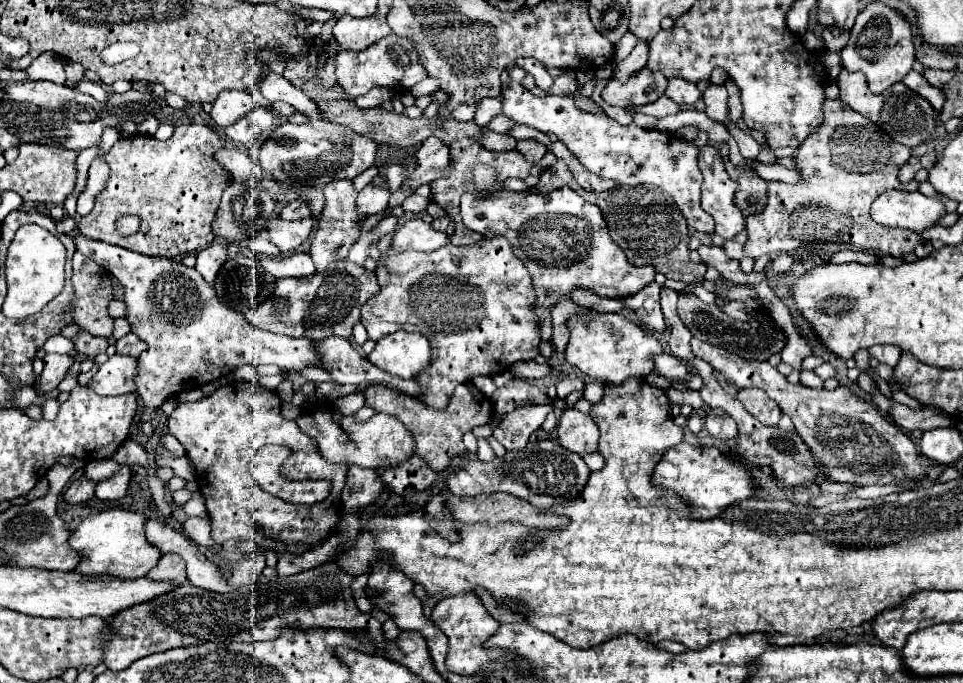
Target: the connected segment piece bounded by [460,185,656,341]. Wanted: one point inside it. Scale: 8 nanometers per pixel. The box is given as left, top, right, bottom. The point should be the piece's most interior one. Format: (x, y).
(562, 239)

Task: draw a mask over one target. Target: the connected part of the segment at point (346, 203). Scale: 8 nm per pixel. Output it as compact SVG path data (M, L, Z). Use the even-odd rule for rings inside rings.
M348 179L330 181L328 185L324 185L322 191L324 191L326 203L324 203L324 211L320 215L318 229L316 229L312 245L310 245L310 257L318 271L326 271L328 265L336 263L338 259L346 259L352 243L360 237L360 219L356 215L356 195L358 193L356 193L352 181L348 181Z

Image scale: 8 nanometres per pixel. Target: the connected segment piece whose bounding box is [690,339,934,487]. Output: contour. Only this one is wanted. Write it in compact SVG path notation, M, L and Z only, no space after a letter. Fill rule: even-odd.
M692 339L692 353L710 363L716 371L724 373L738 387L758 387L774 399L782 413L790 415L796 431L804 439L804 443L812 449L816 459L826 467L826 473L832 481L840 483L858 483L858 485L874 485L874 483L890 483L904 481L926 475L926 469L934 463L918 455L914 443L908 435L904 435L896 423L884 419L884 413L876 409L876 405L860 399L848 387L828 389L810 389L804 385L792 385L776 367L768 361L746 361L740 355L728 353L720 347L712 347L704 341Z

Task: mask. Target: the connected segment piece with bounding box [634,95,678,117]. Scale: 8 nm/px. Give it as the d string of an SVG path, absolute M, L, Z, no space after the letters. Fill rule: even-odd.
M662 95L658 101L650 103L650 105L638 105L634 107L634 113L646 113L646 115L654 115L654 117L666 117L678 111L678 105L672 103L666 95Z

